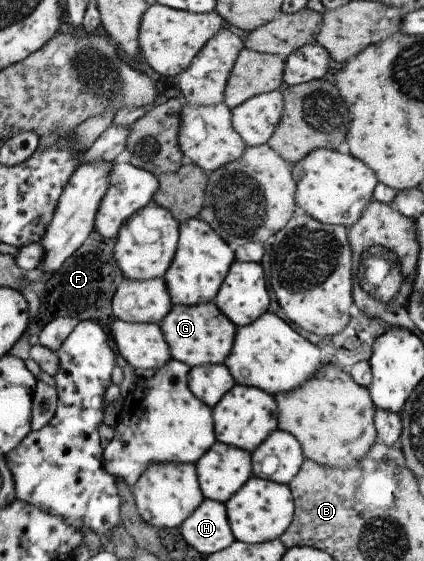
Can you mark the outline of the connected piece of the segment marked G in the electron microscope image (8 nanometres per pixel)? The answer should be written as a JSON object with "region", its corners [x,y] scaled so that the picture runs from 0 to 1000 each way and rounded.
{"region":[[[495,538],[460,545],[406,544],[373,578],[403,640],[448,654],[526,649],[547,622],[557,581],[542,576]]]}

